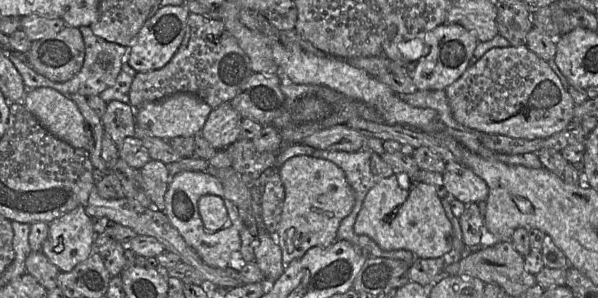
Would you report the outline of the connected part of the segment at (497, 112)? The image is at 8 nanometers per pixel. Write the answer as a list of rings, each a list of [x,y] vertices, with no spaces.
[[[525,44],[488,50],[445,91],[453,117],[461,125],[481,133],[528,140],[548,138],[563,130],[573,120],[576,105],[547,62],[536,56]]]

